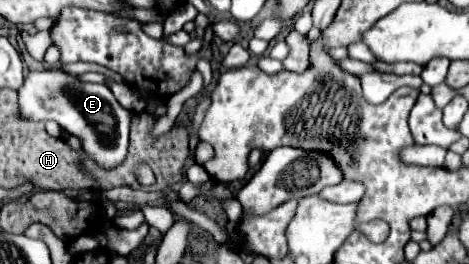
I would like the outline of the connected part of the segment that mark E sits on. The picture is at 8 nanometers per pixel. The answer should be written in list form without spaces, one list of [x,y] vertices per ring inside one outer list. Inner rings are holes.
[[[31,70],[25,76],[25,82],[17,90],[17,94],[19,94],[19,114],[23,120],[57,122],[69,134],[79,136],[83,142],[83,150],[105,170],[117,166],[125,158],[129,144],[131,112],[119,106],[109,86],[81,82],[75,74],[57,72],[57,76],[51,78],[49,86],[39,92],[39,70]]]

